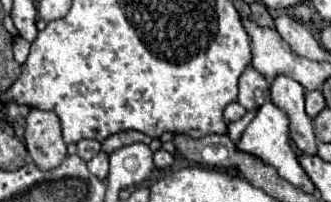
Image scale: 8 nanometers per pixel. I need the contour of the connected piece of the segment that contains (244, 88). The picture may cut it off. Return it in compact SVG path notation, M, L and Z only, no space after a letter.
M247 68L239 78L239 104L245 110L257 110L269 100L269 80L261 76L255 68Z

